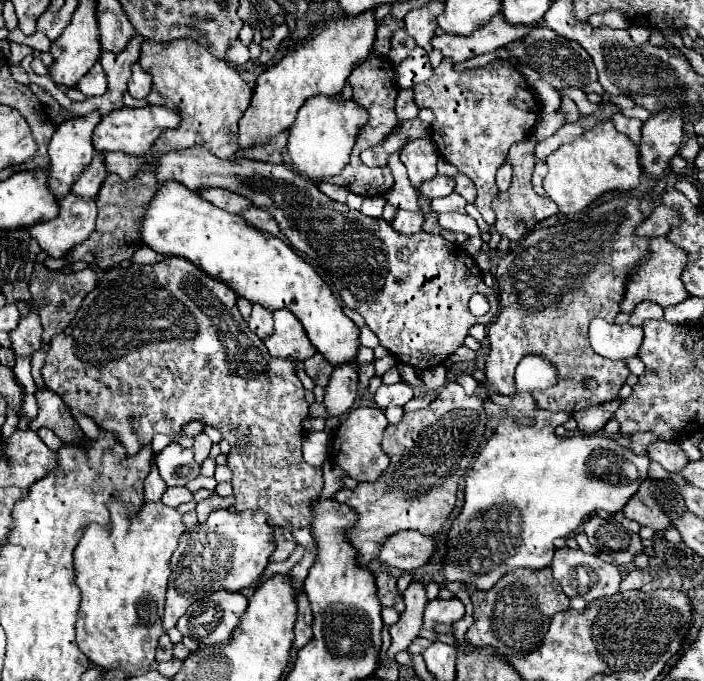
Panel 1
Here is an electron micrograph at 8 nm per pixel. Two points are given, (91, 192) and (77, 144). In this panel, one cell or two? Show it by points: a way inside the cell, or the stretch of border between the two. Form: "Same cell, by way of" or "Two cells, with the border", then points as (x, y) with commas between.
Two cells, with the border (72, 193), (71, 188), (75, 180), (79, 178), (81, 172), (92, 162), (96, 151)

